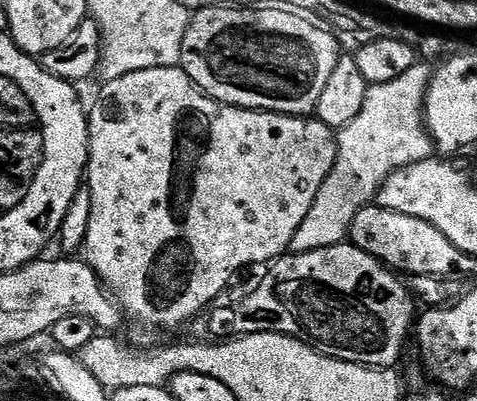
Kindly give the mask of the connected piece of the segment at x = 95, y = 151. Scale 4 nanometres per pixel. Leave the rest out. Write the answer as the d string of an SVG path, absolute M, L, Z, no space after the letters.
M179 65L172 67L152 67L146 68L144 71L130 72L128 75L118 76L117 79L105 81L100 90L100 95L96 98L96 103L90 106L88 110L88 164L86 167L86 185L90 190L90 222L86 231L86 238L83 244L83 253L86 255L86 261L92 267L92 271L99 276L100 281L114 295L115 301L118 303L121 311L125 315L128 314L132 318L148 318L148 322L152 326L157 326L160 330L172 330L175 326L180 326L183 322L191 320L195 314L203 315L215 303L221 294L229 289L232 277L239 272L243 266L256 266L259 262L263 264L271 263L273 260L281 257L291 247L294 240L294 232L298 232L298 228L306 220L306 212L310 212L310 208L314 204L314 200L318 196L318 192L322 188L322 184L326 180L326 176L330 176L330 172L334 168L334 160L336 159L336 136L337 131L332 130L326 124L322 124L319 118L315 116L297 116L295 114L272 114L268 110L244 110L241 106L225 106L223 102L215 102L209 98L207 94L199 91L193 86L190 76Z

